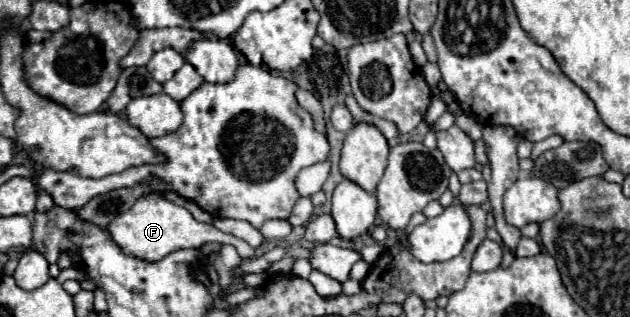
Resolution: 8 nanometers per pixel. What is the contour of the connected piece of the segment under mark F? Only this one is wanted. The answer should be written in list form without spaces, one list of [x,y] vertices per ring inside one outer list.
[[[150,193],[150,195],[140,197],[128,211],[120,213],[108,225],[108,231],[112,233],[112,239],[122,247],[124,253],[146,259],[146,261],[160,261],[172,251],[198,249],[206,243],[230,243],[236,247],[240,257],[254,257],[254,249],[246,241],[236,239],[234,235],[226,235],[210,223],[196,221],[188,209],[166,199],[162,193]]]

